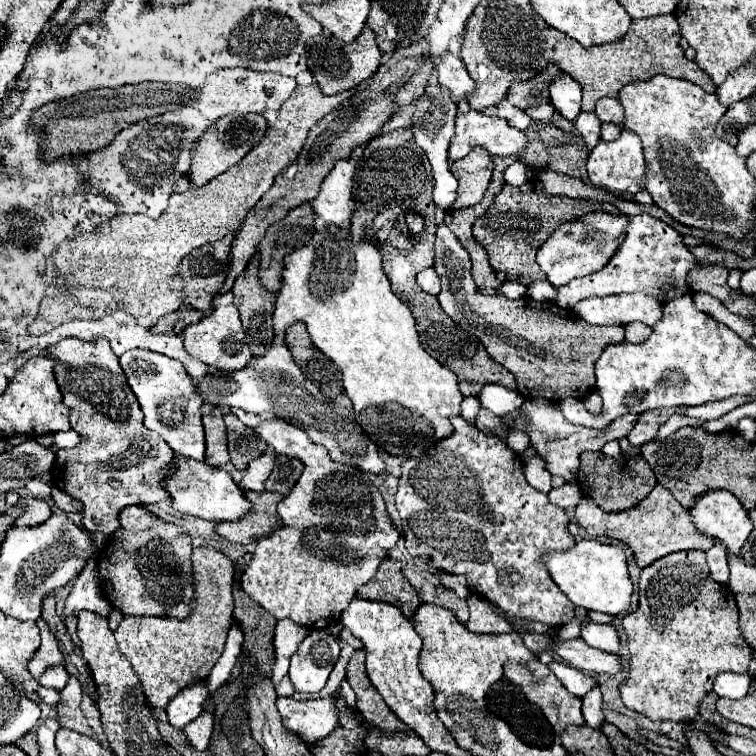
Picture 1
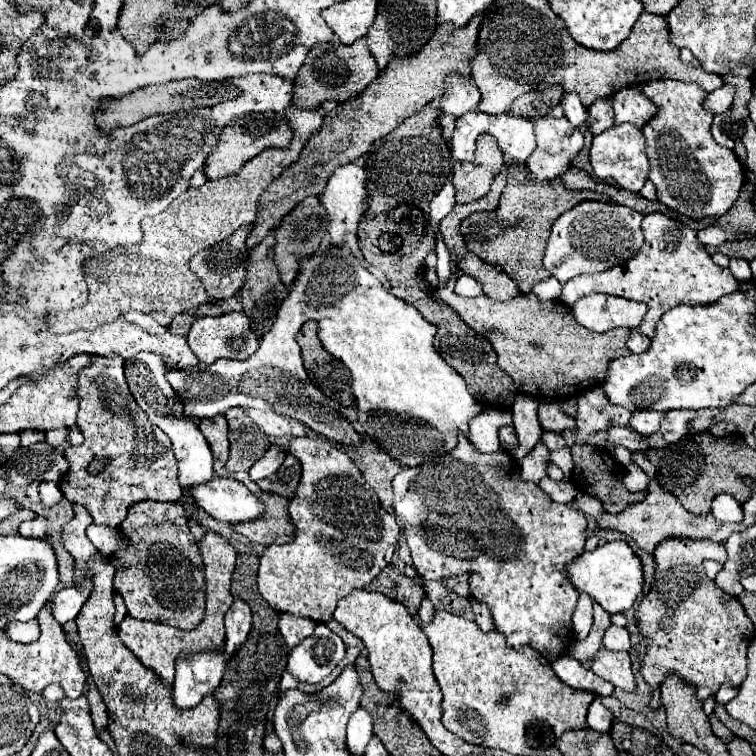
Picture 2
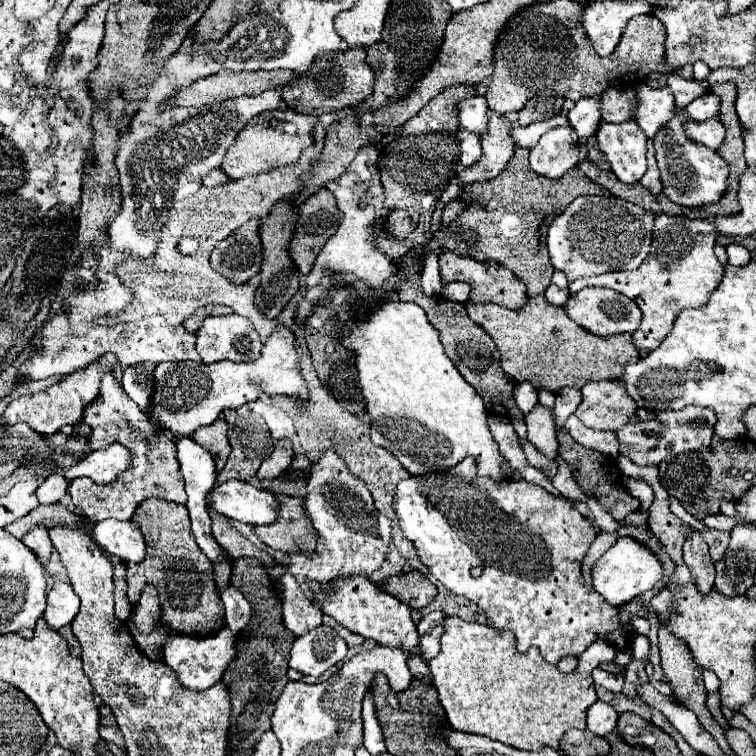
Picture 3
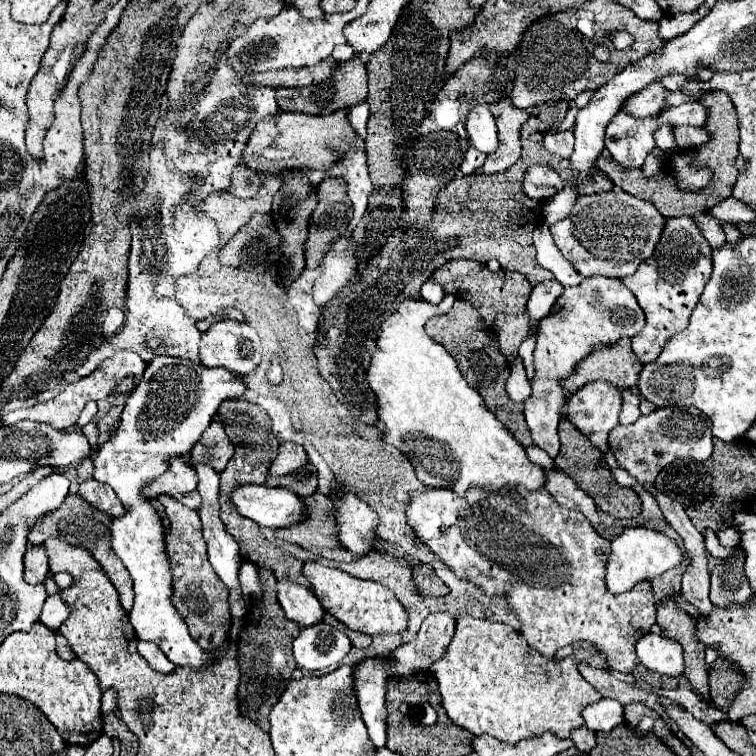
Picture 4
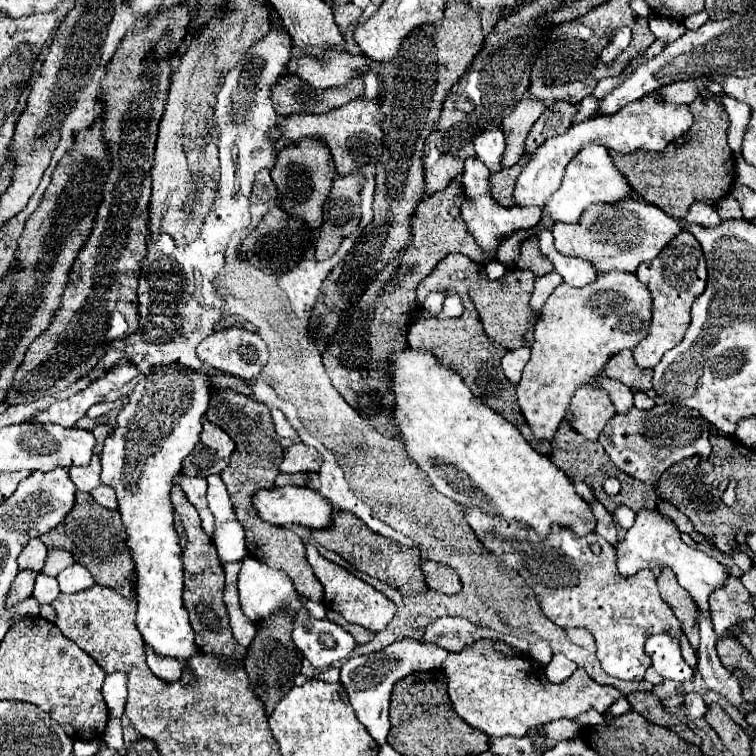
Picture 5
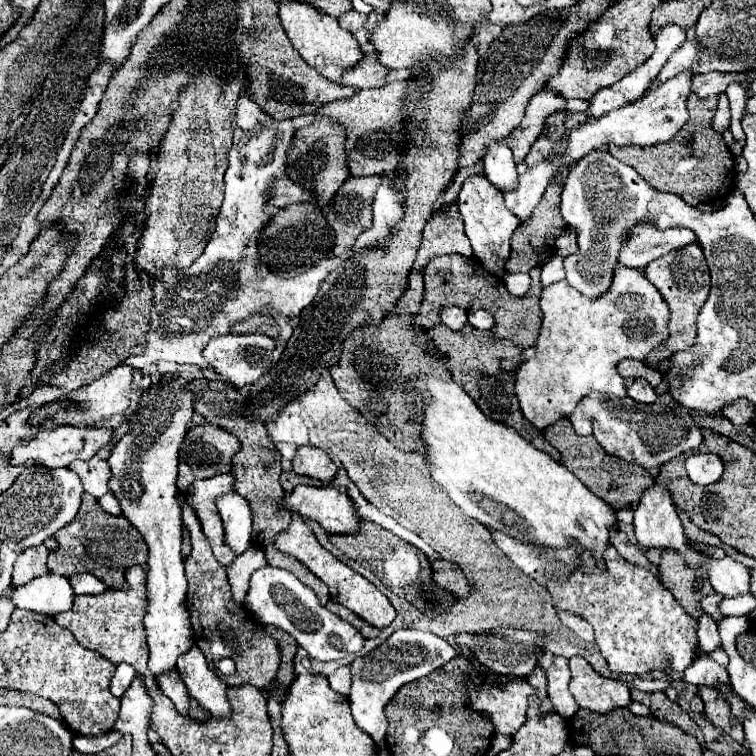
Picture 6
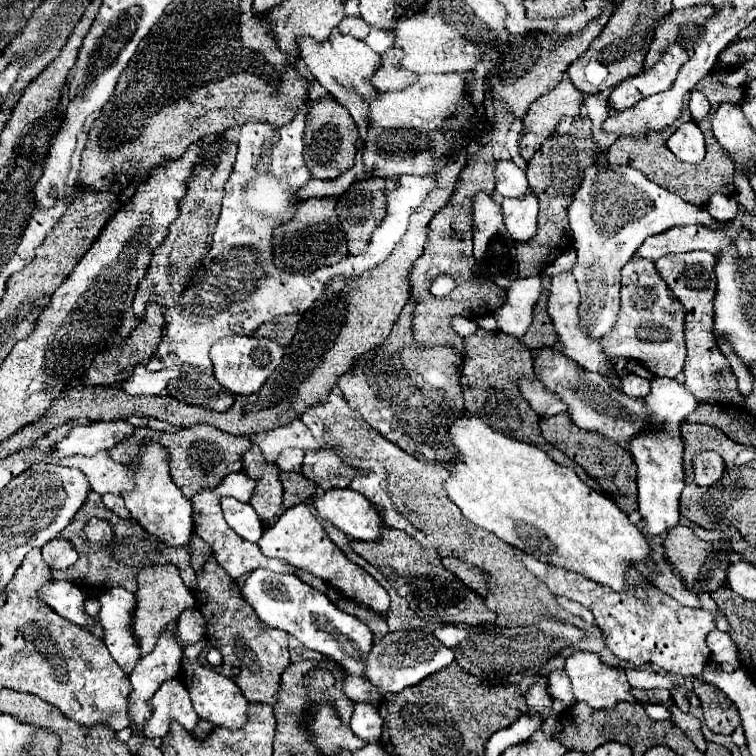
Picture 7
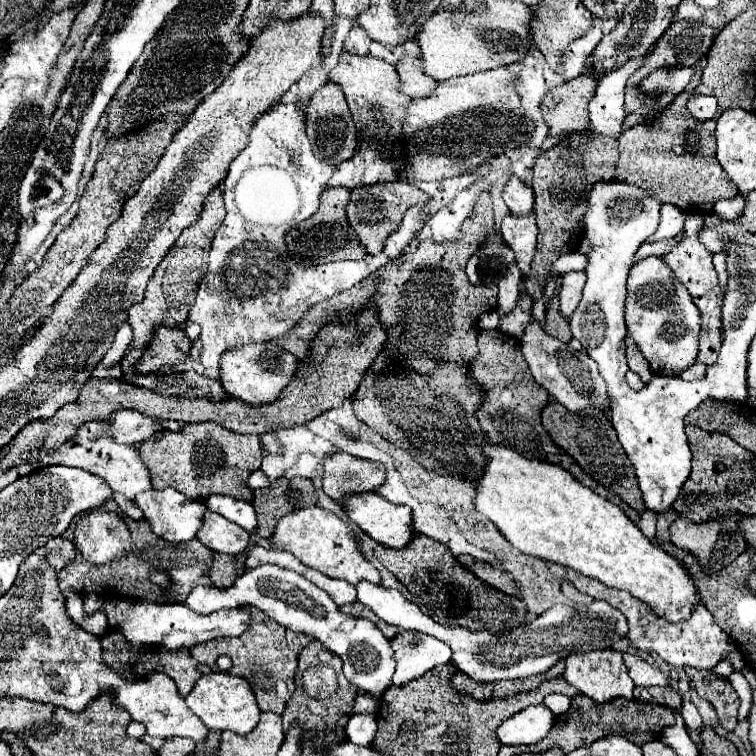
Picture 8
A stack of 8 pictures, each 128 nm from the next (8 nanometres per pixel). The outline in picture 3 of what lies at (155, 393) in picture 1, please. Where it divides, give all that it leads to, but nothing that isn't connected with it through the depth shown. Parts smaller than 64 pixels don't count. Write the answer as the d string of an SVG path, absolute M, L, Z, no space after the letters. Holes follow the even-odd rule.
M142 362L124 370L122 386L126 394L140 406L142 412L150 412L154 394L154 364ZM178 436L176 438L176 448L178 448L178 462L180 462L180 472L184 476L184 490L188 494L188 512L190 512L190 520L192 520L192 534L196 538L196 544L200 546L200 550L212 560L220 560L222 556L222 548L216 544L212 530L210 530L210 516L208 516L208 502L206 502L206 494L208 490L214 486L216 482L216 468L214 468L214 458L208 450L204 450L200 444L196 444L190 436Z

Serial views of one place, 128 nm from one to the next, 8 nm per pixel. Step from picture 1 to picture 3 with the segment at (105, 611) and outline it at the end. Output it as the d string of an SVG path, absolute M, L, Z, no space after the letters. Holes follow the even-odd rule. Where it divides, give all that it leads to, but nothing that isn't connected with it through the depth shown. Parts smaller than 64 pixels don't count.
M120 520L98 522L92 530L94 542L108 554L118 556L124 562L138 562L146 556L144 536L138 532L136 524ZM56 582L48 592L48 606L44 612L44 620L48 620L48 626L58 630L74 620L78 608L80 608L80 598L74 592L74 588L70 584Z

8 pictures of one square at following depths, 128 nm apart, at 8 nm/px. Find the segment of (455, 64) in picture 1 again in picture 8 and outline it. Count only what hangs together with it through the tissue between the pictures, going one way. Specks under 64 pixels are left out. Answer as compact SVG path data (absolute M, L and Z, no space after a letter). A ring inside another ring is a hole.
M510 176L504 184L504 192L502 198L506 202L506 206L516 212L518 216L524 212L530 212L534 208L534 192L530 188L530 184L522 182L518 176Z

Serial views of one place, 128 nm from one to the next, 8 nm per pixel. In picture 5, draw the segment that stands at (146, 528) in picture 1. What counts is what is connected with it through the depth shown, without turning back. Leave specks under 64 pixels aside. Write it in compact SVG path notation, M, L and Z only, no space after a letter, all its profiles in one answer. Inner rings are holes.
M176 486L172 488L170 502L172 502L174 510L180 514L184 532L188 536L188 544L182 550L180 558L184 564L184 608L190 614L190 624L192 624L194 634L196 634L196 646L202 652L212 650L218 656L234 656L236 660L242 662L246 648L240 648L236 644L232 630L230 630L230 624L228 624L228 612L226 612L226 606L222 602L224 568L218 562L216 548L214 548L212 540L208 538L208 534L202 530L198 512L192 508L192 504L188 504L188 500L184 500L184 492L180 492L180 488L176 488Z

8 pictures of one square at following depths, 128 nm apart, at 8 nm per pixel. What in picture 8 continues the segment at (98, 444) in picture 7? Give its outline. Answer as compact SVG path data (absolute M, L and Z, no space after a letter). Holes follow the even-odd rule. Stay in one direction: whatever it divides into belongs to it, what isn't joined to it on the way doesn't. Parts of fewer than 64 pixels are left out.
M120 410L108 418L110 426L106 434L120 444L136 444L140 440L146 440L148 436L158 436L162 432L162 428L156 422L156 418L140 416L140 412Z

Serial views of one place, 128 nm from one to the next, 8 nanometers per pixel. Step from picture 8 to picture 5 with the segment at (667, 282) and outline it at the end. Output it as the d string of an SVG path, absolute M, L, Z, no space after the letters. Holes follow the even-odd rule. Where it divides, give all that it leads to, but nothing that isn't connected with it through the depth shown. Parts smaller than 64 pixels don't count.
M606 272L598 274L598 278L582 288L572 288L568 284L560 284L552 296L546 300L542 314L536 322L536 340L532 344L532 356L522 372L522 380L518 384L518 404L526 418L526 424L534 432L538 440L552 440L558 430L564 412L574 396L574 390L580 384L596 384L592 382L598 374L602 374L604 364L612 354L620 350L632 350L646 334L652 320L650 312L650 296L648 290L640 284L634 274L624 272ZM602 377L600 384L596 384L596 386L612 396L612 404L616 406L616 412L618 412L618 414L626 414L626 412L630 412L630 408L634 406L634 393L632 389L621 382Z

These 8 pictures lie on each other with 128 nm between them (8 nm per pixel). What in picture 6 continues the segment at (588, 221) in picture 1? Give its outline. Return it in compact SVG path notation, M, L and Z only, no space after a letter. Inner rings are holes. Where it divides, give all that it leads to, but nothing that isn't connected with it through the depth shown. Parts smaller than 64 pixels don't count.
M640 220L628 234L626 246L618 254L618 264L646 268L652 260L692 242L696 242L696 236L692 236L692 230L688 228L658 230L650 220ZM566 228L562 230L562 234L556 238L554 242L554 252L558 256L570 256L578 250L578 242L576 242L576 230L574 228Z

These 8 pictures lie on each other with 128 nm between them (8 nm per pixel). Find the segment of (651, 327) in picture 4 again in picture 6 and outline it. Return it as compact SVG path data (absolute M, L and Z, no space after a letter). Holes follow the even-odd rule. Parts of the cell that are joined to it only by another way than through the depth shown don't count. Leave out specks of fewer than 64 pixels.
M688 244L684 248L672 250L662 258L656 258L644 268L646 278L658 288L662 298L666 300L670 308L670 320L668 320L668 332L670 336L664 340L664 344L648 354L648 360L644 360L646 366L656 368L660 360L672 356L678 350L688 348L692 344L692 338L696 338L696 312L700 312L700 304L704 304L704 296L708 296L708 284L710 284L710 272L702 254L702 248L698 244Z

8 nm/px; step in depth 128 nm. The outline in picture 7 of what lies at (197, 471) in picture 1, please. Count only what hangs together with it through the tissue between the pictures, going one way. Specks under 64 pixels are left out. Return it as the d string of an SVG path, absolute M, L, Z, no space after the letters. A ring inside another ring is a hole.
M332 488L322 496L316 492L312 496L312 504L330 526L342 530L354 540L374 540L380 536L380 528L384 526L376 508L350 488Z

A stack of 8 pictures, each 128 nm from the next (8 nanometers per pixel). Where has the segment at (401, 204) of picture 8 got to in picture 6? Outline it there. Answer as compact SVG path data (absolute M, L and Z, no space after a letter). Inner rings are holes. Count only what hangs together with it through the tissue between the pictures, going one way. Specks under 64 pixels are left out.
M380 176L348 178L328 204L328 224L334 230L336 244L332 256L346 252L356 236L372 224L372 198L380 186Z

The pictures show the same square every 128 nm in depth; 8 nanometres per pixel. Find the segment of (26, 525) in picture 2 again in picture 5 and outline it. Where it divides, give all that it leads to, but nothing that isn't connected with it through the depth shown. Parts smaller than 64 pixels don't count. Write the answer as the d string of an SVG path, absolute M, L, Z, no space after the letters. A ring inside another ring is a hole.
M20 570L16 576L16 584L12 586L12 600L24 600L24 596L30 596L36 576L38 572L34 570Z

